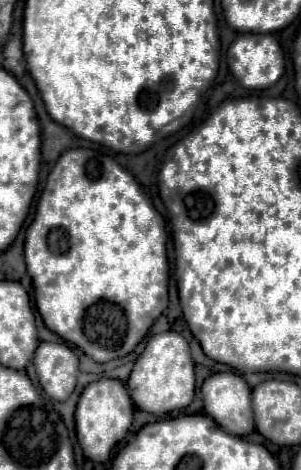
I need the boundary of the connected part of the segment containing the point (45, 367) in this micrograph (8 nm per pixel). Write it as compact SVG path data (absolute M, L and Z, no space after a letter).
M39 343L33 363L43 391L55 401L67 401L77 383L77 355L63 343Z

